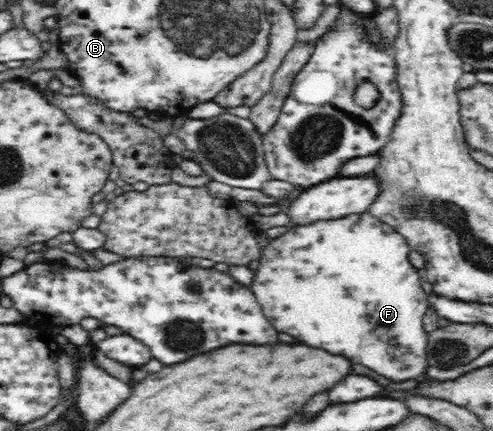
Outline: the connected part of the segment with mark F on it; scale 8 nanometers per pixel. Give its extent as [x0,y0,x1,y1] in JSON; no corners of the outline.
[250,212,432,386]

